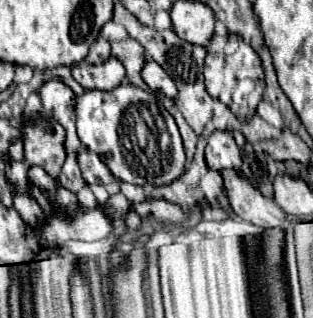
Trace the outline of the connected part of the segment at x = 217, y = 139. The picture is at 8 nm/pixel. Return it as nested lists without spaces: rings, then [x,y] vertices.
[[[213,132],[209,136],[207,148],[205,148],[205,162],[207,168],[221,172],[221,170],[235,170],[239,172],[241,168],[241,152],[231,136],[231,132]]]

